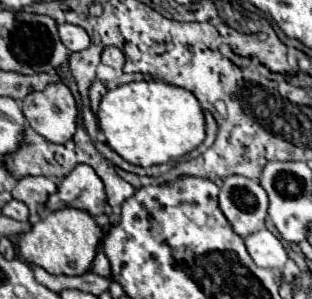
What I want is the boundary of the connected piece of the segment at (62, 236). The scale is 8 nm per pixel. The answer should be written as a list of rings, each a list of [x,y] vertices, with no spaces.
[[[63,208],[49,212],[45,218],[31,224],[29,232],[17,234],[17,248],[25,262],[45,268],[49,274],[81,276],[91,268],[95,258],[95,248],[103,238],[103,230],[97,226],[93,216],[83,210]]]

